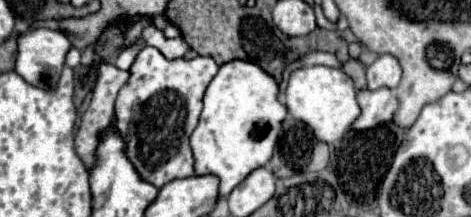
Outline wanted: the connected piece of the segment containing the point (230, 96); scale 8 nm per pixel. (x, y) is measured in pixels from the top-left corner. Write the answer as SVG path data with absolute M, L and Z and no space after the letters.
M248 60L222 64L206 88L200 122L190 138L196 174L218 176L220 196L228 196L254 168L272 158L286 114L286 106L278 100L278 82L258 64Z

